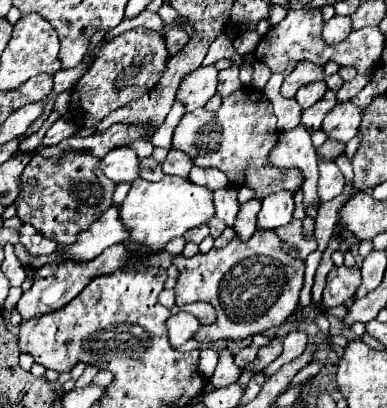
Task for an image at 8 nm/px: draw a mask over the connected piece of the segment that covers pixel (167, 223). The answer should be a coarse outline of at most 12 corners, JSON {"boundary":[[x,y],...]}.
{"boundary":[[187,177],[133,181],[119,213],[131,249],[157,253],[215,217]]}

